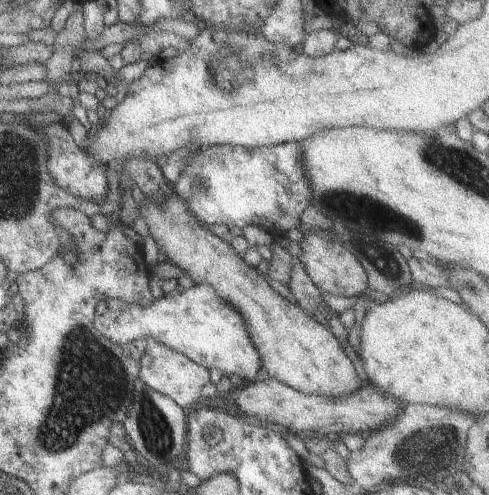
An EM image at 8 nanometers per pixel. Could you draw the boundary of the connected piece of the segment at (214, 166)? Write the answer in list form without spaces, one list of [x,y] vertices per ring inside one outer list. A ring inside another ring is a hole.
[[[297,142],[250,148],[232,144],[200,147],[190,154],[189,162],[173,184],[173,190],[201,223],[226,224],[229,228],[254,224],[282,239],[288,230],[300,226],[302,212],[312,204],[312,188],[308,186],[304,168],[296,154],[300,156],[300,144]]]

